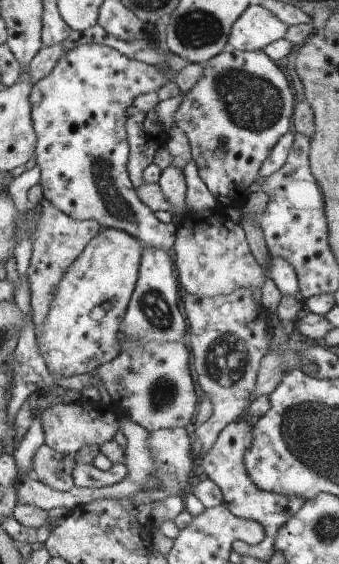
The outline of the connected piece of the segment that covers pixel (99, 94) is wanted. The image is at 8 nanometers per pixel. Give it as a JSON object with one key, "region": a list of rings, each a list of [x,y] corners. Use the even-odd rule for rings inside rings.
{"region":[[[86,43],[67,53],[48,77],[33,84],[31,104],[33,122],[38,134],[37,166],[42,175],[39,184],[47,199],[63,214],[78,221],[94,220],[104,229],[117,229],[136,238],[146,249],[172,250],[176,244],[177,228],[164,224],[154,212],[137,198],[138,186],[130,179],[130,147],[128,123],[130,106],[138,106],[138,98],[156,92],[176,73],[162,73],[157,66],[130,59],[113,47]]]}

